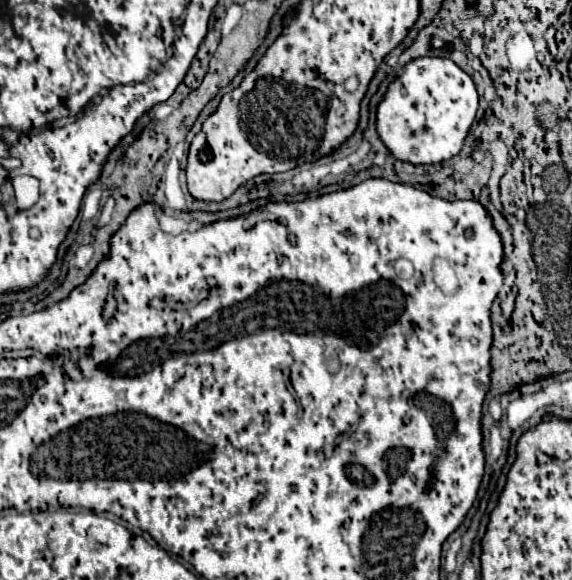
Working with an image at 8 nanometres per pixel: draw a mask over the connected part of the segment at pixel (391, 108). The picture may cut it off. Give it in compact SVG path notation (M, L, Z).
M415 58L391 82L385 100L377 108L377 132L391 154L411 164L435 164L453 158L475 120L477 90L469 74L465 74L449 58Z

